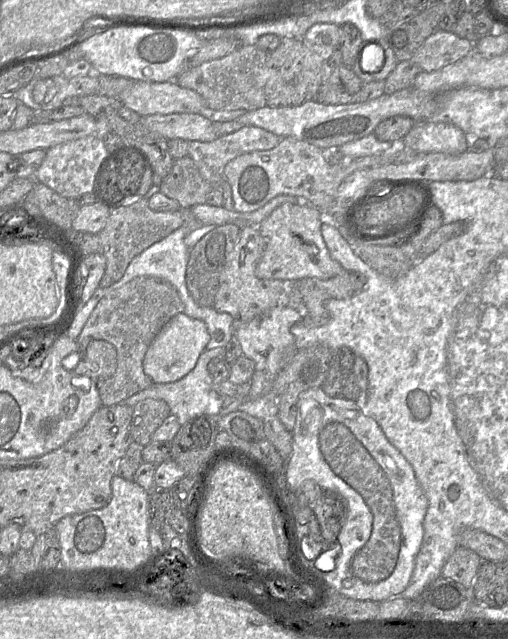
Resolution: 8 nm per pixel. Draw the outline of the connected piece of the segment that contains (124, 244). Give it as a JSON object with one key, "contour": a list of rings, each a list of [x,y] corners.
{"contour":[[[143,198],[129,206],[110,211],[108,221],[99,233],[100,252],[106,259],[106,269],[99,287],[109,287],[124,275],[134,257],[154,243],[162,240],[187,222],[184,209],[154,211]]]}

